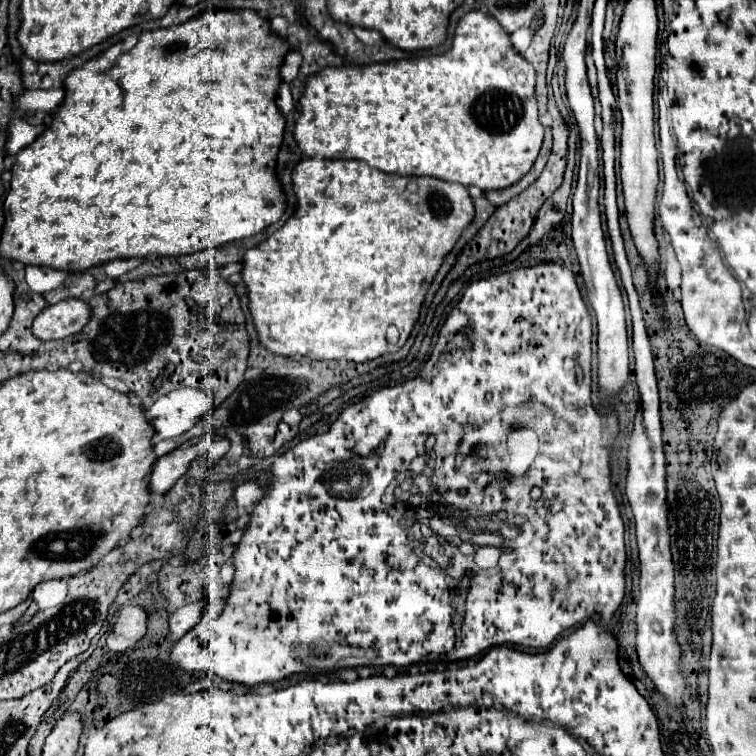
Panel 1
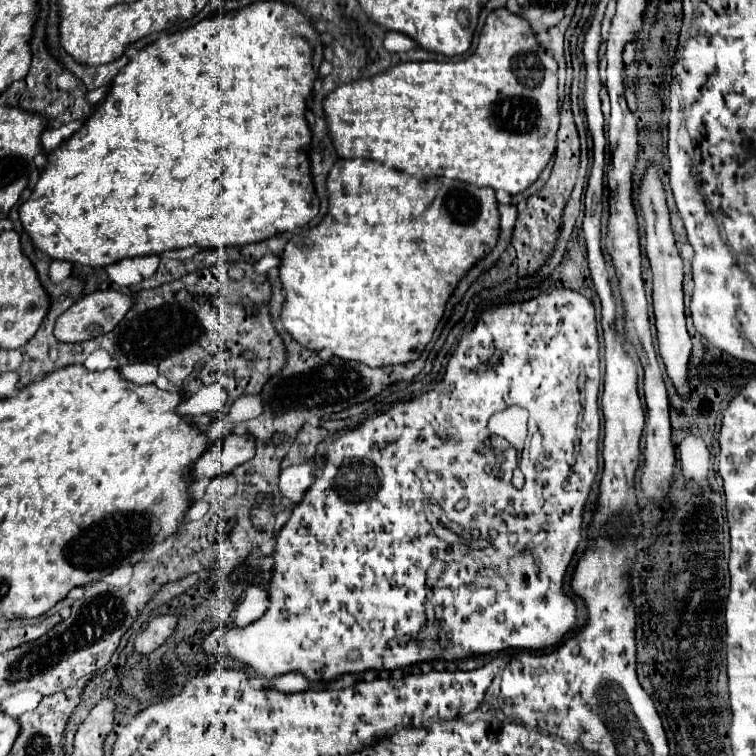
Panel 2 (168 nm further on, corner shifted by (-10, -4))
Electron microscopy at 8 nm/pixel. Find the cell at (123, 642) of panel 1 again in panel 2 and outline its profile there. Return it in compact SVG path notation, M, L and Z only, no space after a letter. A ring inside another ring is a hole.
M168 614L150 620L148 628L142 634L138 634L138 638L134 642L136 652L150 654L156 648L160 648L162 644L166 644L168 638L174 634L176 624L178 624L178 618L176 616L168 616Z

